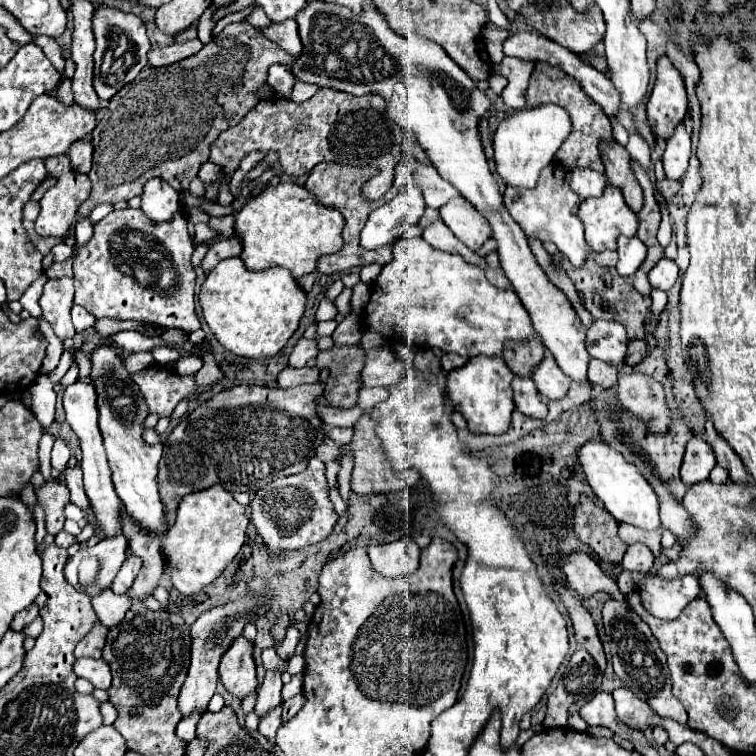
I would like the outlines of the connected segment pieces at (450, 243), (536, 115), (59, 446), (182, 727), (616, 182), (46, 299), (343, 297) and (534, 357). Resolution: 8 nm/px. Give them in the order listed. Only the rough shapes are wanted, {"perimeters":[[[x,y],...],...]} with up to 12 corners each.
{"perimeters":[[[436,221],[422,237],[434,247],[458,253],[466,263],[486,269],[486,259],[470,251],[454,233]],[[558,105],[518,111],[494,133],[506,185],[534,189],[570,133]],[[56,439],[51,451],[51,466],[60,470],[58,479],[65,484],[63,470],[71,456],[66,443]],[[190,713],[176,725],[176,735],[184,741],[196,737],[196,723],[202,713]],[[620,143],[602,147],[610,185],[622,189],[638,213],[642,187],[630,171],[630,155]],[[48,279],[38,301],[58,339],[74,337],[72,279]],[[352,289],[344,291],[336,297],[336,307],[340,313],[348,315]],[[506,341],[502,357],[514,375],[530,377],[544,345]]]}

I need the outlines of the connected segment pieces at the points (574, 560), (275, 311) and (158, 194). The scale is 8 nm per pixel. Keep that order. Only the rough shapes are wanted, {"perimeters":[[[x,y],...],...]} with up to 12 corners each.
{"perimeters":[[[570,553],[558,565],[580,599],[602,591],[626,595],[586,553]],[[220,261],[204,319],[240,357],[274,357],[306,293],[284,267]],[[162,179],[144,185],[142,211],[170,221],[184,211],[182,193]]]}

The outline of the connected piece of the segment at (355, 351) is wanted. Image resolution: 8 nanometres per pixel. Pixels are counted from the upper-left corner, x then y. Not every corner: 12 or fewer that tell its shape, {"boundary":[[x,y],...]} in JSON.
{"boundary":[[332,345],[316,367],[330,369],[324,397],[342,409],[358,401],[366,351]]}

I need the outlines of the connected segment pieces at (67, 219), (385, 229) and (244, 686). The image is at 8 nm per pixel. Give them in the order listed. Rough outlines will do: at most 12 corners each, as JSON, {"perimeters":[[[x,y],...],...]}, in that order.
{"perimeters":[[[66,155],[46,159],[56,179],[40,199],[36,233],[64,237],[90,195]],[[410,181],[370,213],[360,245],[380,249],[418,223],[422,193]],[[238,637],[220,661],[224,689],[244,699],[258,689],[252,649]]]}

